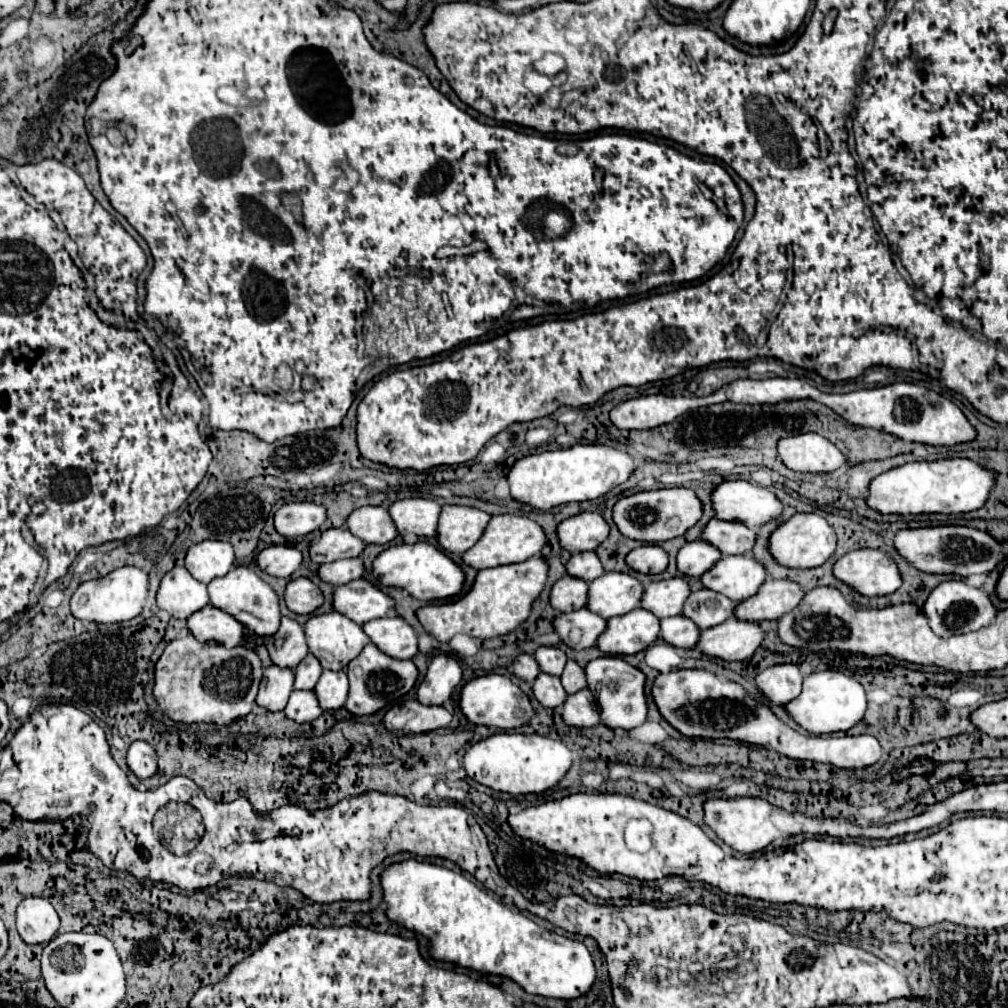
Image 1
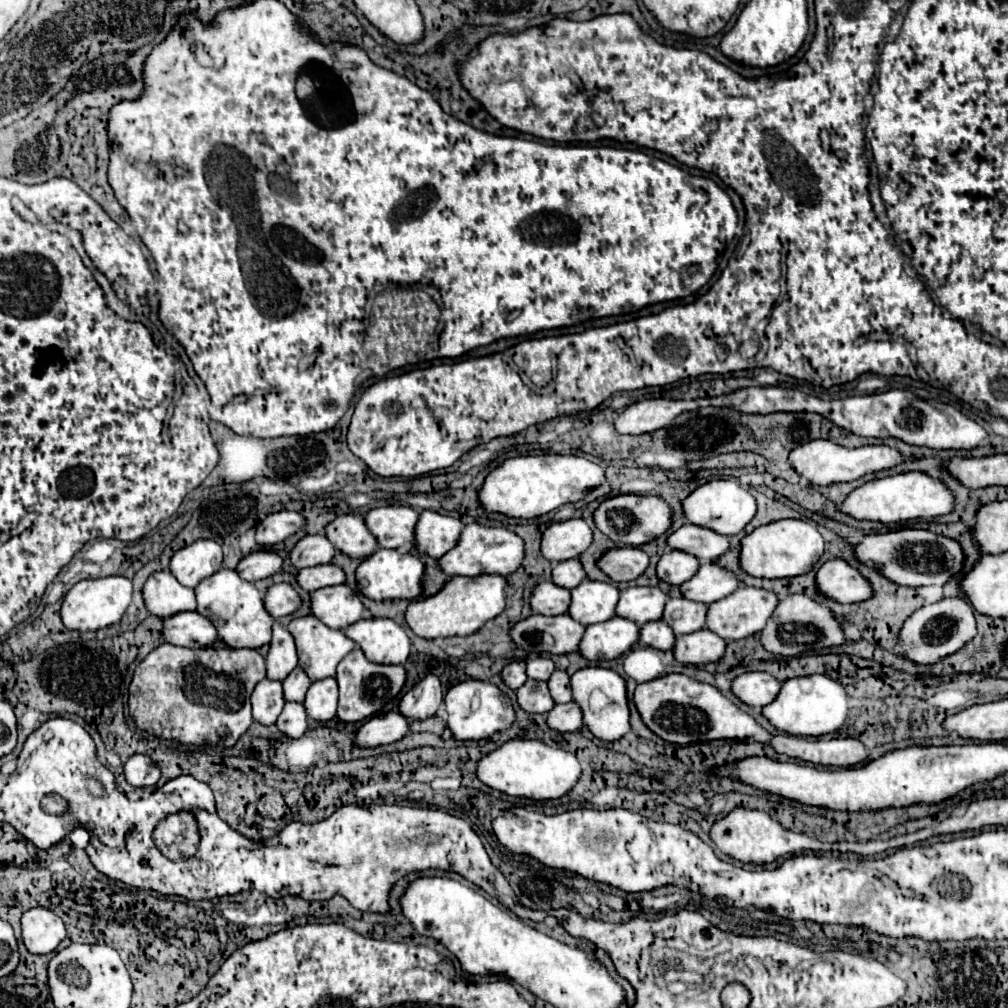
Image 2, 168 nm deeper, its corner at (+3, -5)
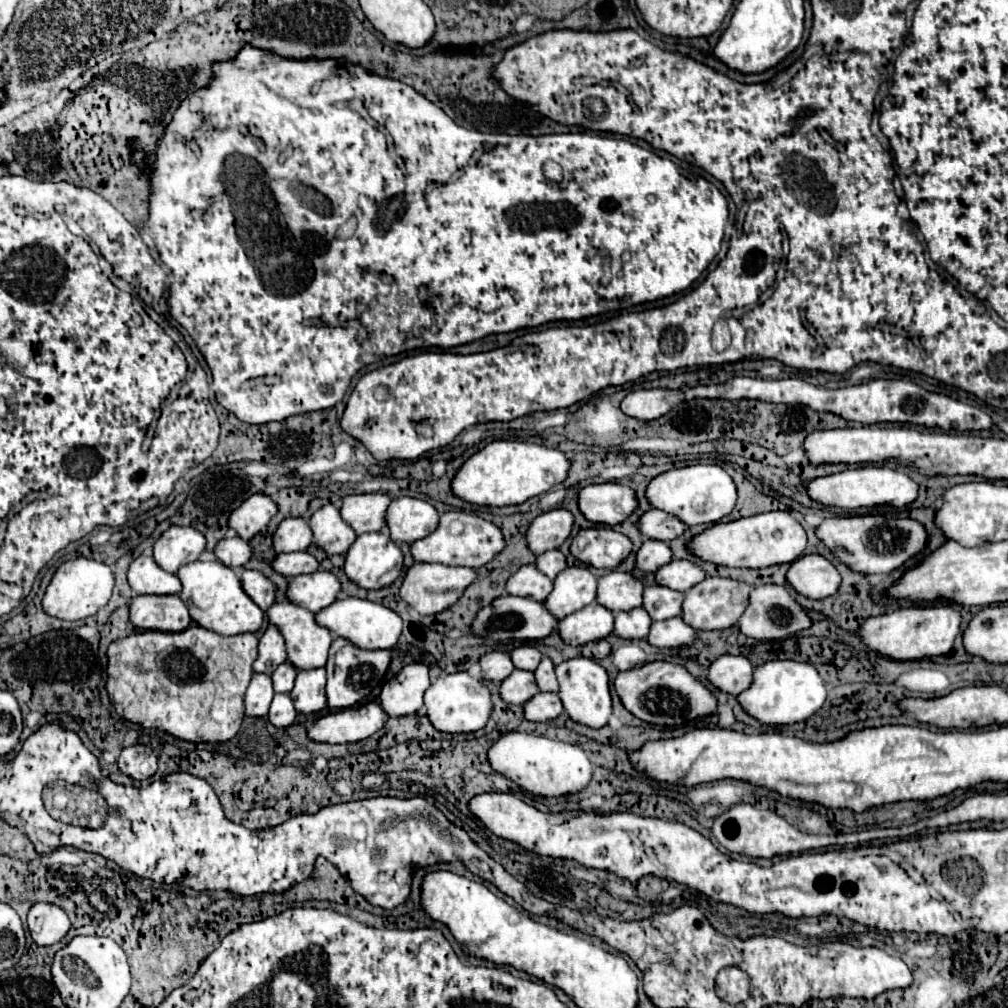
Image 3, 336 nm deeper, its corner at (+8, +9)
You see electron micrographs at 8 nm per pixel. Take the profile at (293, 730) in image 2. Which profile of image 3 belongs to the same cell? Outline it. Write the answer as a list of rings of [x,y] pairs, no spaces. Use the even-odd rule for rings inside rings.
[[[275,694],[271,708],[269,708],[269,722],[277,728],[285,728],[291,726],[295,720],[297,712],[293,706],[293,700],[289,694]]]

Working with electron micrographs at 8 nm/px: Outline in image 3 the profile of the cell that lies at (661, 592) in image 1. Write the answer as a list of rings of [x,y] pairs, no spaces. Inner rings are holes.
[[[609,572],[599,578],[595,600],[613,614],[627,612],[641,606],[643,584],[627,572]]]

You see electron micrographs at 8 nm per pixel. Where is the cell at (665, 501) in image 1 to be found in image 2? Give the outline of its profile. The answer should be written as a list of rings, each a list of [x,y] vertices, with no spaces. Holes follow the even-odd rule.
[[[624,494],[624,496],[614,496],[604,500],[594,512],[594,520],[596,520],[596,526],[616,544],[640,546],[662,536],[672,526],[672,508],[660,496]]]

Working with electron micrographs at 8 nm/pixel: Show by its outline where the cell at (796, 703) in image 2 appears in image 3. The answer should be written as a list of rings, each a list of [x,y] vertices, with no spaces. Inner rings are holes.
[[[771,660],[761,666],[755,666],[755,678],[743,694],[737,696],[743,710],[763,722],[763,724],[795,724],[811,714],[815,714],[827,698],[825,684],[815,670],[815,666],[807,662],[795,662],[795,660]]]

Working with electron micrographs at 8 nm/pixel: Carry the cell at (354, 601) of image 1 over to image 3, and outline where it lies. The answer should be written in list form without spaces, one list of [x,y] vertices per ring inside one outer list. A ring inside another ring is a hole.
[[[317,570],[313,574],[293,576],[287,586],[287,600],[311,610],[313,614],[329,606],[341,590],[335,574],[327,570]]]

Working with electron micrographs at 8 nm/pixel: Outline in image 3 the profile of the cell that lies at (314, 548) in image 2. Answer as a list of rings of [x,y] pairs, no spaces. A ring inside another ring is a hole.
[[[287,518],[283,520],[273,534],[275,552],[297,552],[305,550],[313,542],[311,528],[303,518]]]

